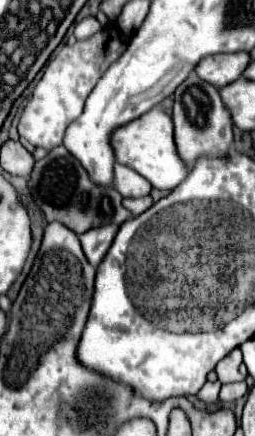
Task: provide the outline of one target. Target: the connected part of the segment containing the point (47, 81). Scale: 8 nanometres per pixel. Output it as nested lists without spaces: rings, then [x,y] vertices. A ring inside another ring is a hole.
[[[114,27],[102,29],[98,35],[76,41],[74,45],[66,45],[48,65],[44,67],[42,79],[36,83],[34,93],[24,107],[18,123],[18,133],[34,147],[52,149],[54,145],[62,145],[62,137],[66,127],[80,117],[84,109],[84,101],[102,77],[102,73],[124,53],[126,43],[122,41],[120,33]]]

